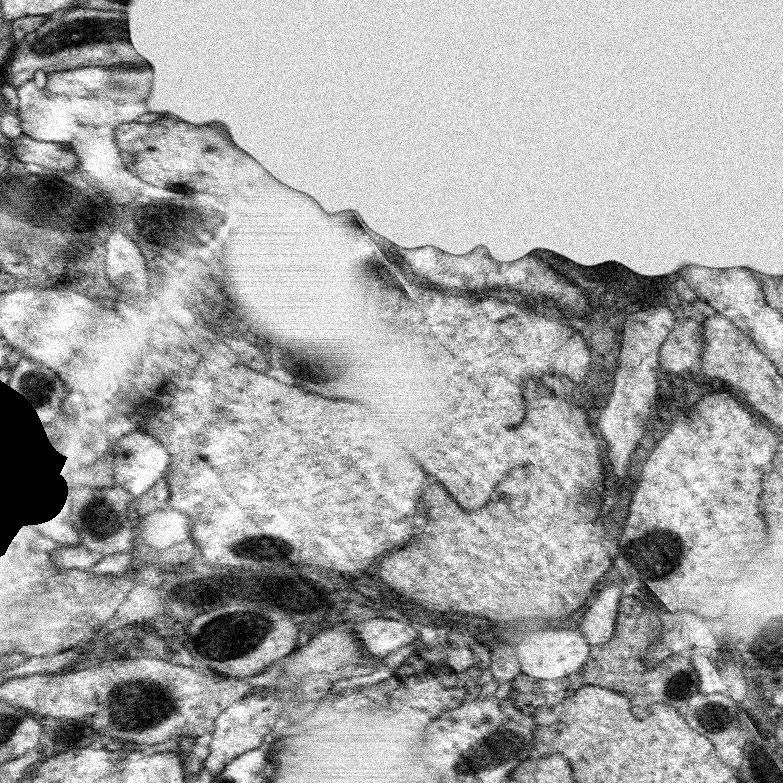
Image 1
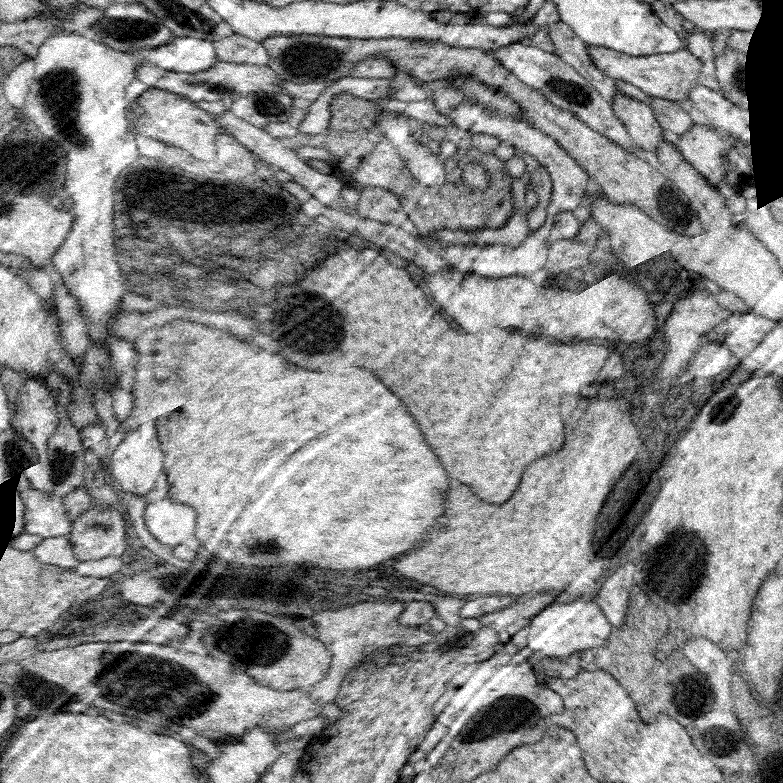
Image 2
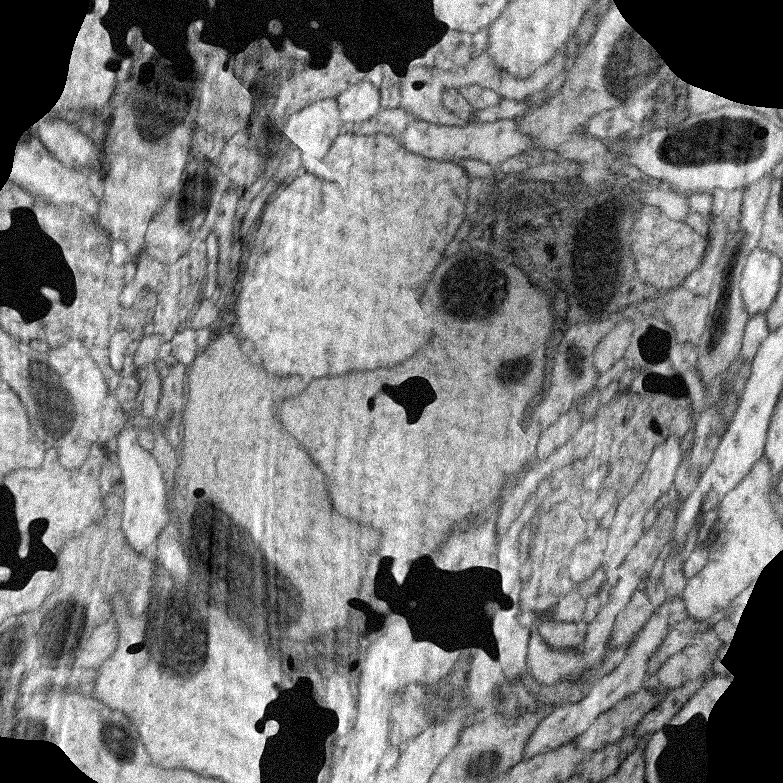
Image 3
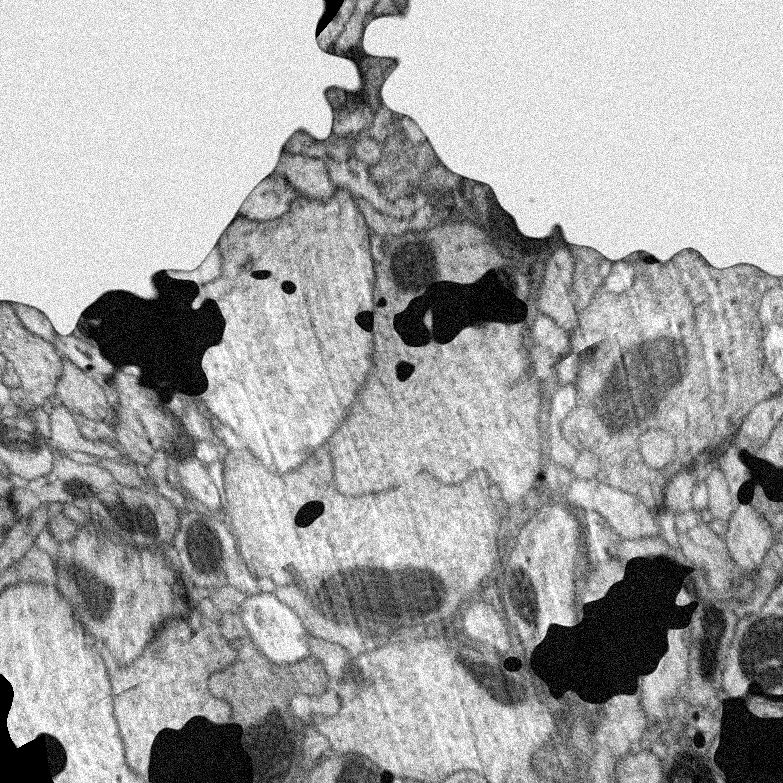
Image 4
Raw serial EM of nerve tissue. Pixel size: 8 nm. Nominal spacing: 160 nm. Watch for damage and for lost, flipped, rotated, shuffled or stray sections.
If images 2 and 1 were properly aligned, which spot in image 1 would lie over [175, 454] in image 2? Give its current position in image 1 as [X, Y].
[181, 466]

